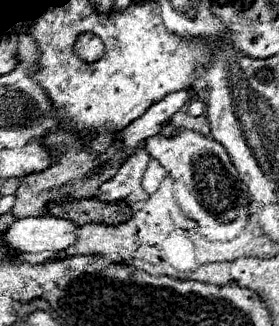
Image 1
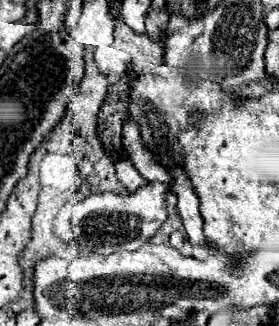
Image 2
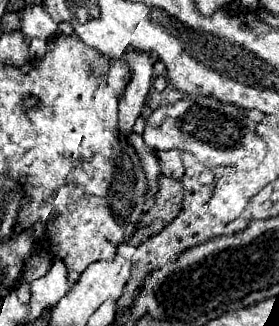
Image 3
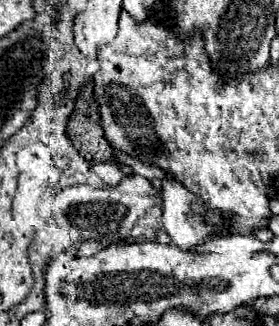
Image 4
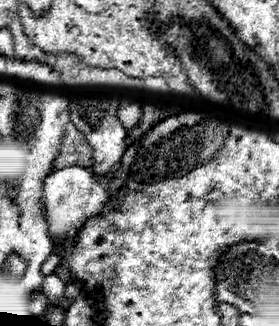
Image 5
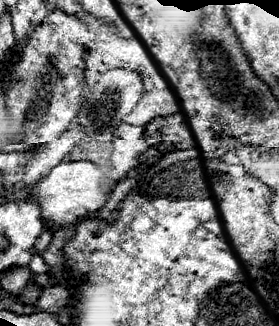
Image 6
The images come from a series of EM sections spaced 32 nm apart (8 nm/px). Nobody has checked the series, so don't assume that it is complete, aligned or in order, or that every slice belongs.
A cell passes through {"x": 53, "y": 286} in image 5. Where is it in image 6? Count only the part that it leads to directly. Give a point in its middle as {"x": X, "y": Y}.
{"x": 35, "y": 265}

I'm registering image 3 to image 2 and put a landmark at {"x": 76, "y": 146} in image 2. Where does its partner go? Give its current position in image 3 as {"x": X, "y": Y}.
{"x": 200, "y": 212}

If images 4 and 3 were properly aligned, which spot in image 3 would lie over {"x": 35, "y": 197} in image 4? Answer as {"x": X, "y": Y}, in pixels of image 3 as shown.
{"x": 251, "y": 171}

